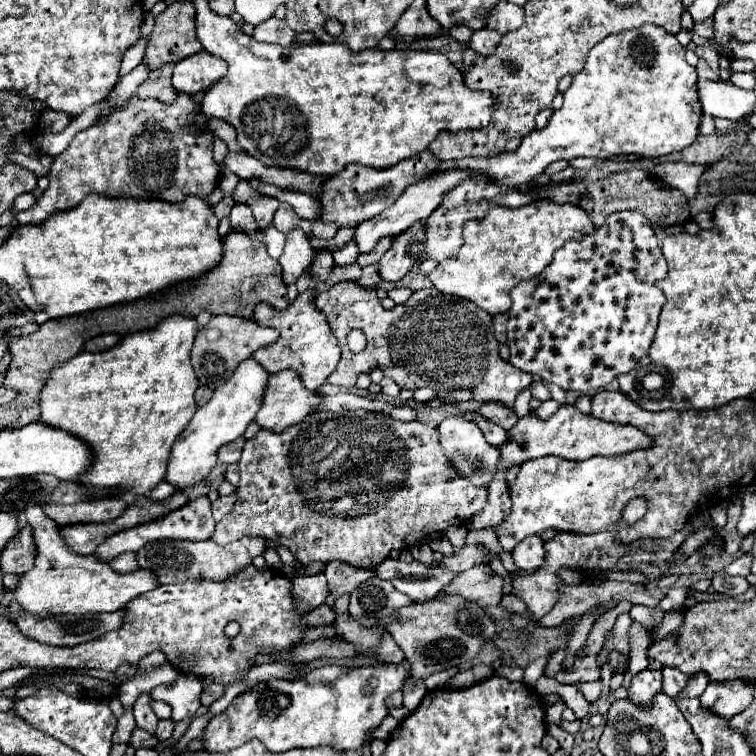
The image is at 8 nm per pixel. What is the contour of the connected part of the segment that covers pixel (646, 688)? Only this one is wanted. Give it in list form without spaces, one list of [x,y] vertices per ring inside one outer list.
[[[639,671],[633,675],[629,685],[629,699],[637,705],[649,705],[653,695],[661,691],[661,673],[659,671]]]

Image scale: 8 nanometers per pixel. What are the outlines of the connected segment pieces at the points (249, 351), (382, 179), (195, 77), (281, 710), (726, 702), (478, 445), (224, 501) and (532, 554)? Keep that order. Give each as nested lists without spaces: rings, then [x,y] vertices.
[[[231,315],[211,317],[211,321],[203,329],[199,329],[195,343],[193,343],[193,351],[191,351],[191,363],[193,363],[193,369],[195,369],[199,383],[207,385],[207,387],[215,387],[219,381],[229,379],[233,375],[235,367],[243,359],[251,357],[259,347],[275,343],[277,337],[279,337],[277,329],[261,327],[251,319],[231,317]]]
[[[429,149],[417,153],[415,157],[409,157],[407,161],[401,161],[391,169],[367,169],[363,165],[347,165],[335,177],[327,177],[327,193],[319,197],[321,201],[319,219],[325,223],[335,223],[341,229],[341,227],[355,227],[359,225],[359,221],[377,217],[403,193],[403,189],[407,189],[407,185],[421,181],[423,173],[427,173],[427,169],[435,169],[435,165],[439,165],[439,159]]]
[[[199,51],[183,61],[175,63],[173,69],[173,87],[177,93],[195,95],[209,89],[227,73],[227,63],[207,51]]]
[[[399,663],[367,667],[327,665],[311,671],[297,681],[271,679],[253,691],[235,697],[227,711],[209,721],[203,733],[203,749],[229,751],[251,741],[253,737],[257,737],[273,753],[319,745],[333,745],[337,749],[361,749],[365,733],[377,729],[389,715],[383,703],[391,693],[403,687],[405,677],[407,671]]]
[[[709,681],[699,701],[713,713],[731,717],[743,711],[751,703],[751,697],[753,685],[747,685],[747,681]]]
[[[447,417],[439,427],[441,433],[441,449],[445,453],[445,457],[451,461],[451,465],[463,475],[469,477],[475,485],[481,483],[491,483],[493,473],[495,473],[495,465],[499,461],[499,449],[489,445],[481,433],[481,429],[465,419],[457,419],[457,417]]]
[[[231,493],[227,497],[219,497],[213,503],[213,517],[215,517],[215,521],[221,521],[221,517],[225,517],[231,511],[233,503],[235,503],[235,493]]]
[[[539,535],[523,539],[515,549],[513,549],[513,561],[519,569],[533,573],[537,567],[543,565],[545,549],[543,549],[543,539]]]

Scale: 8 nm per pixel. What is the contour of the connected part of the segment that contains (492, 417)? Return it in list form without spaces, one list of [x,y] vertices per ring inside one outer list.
[[[485,403],[479,409],[479,413],[503,429],[511,429],[517,423],[517,413],[513,409],[507,409],[505,405],[499,405],[499,403]]]

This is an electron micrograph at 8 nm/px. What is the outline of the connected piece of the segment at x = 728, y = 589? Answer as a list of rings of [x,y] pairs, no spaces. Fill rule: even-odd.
[[[723,571],[715,573],[711,581],[713,581],[713,589],[715,589],[717,593],[721,593],[721,595],[729,595],[729,597],[743,595],[743,593],[749,589],[747,579],[743,579],[743,577],[731,577],[731,575],[723,573]]]

